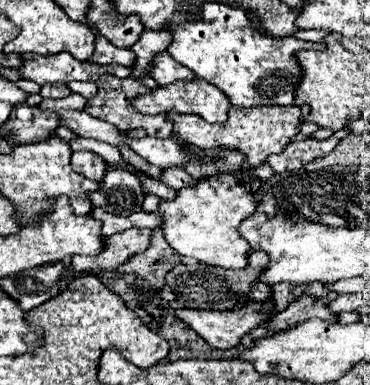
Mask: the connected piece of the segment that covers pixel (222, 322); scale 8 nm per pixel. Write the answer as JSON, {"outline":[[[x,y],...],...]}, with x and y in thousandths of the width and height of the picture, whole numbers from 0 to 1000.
{"outline":[[[670,790],[638,810],[584,810],[584,805],[476,805],[524,862],[535,862],[573,904],[616,909],[649,894],[654,873],[676,857],[708,847],[735,826],[741,810]]]}

